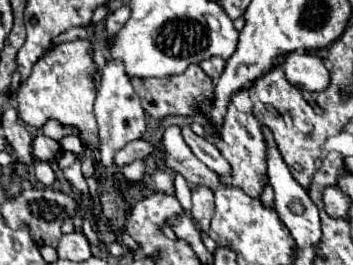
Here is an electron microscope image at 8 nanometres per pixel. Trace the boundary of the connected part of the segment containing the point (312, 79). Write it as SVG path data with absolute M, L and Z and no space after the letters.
M287 54L283 56L283 70L287 80L301 88L301 90L309 90L309 92L321 92L329 86L329 68L325 64L325 60L317 54Z

